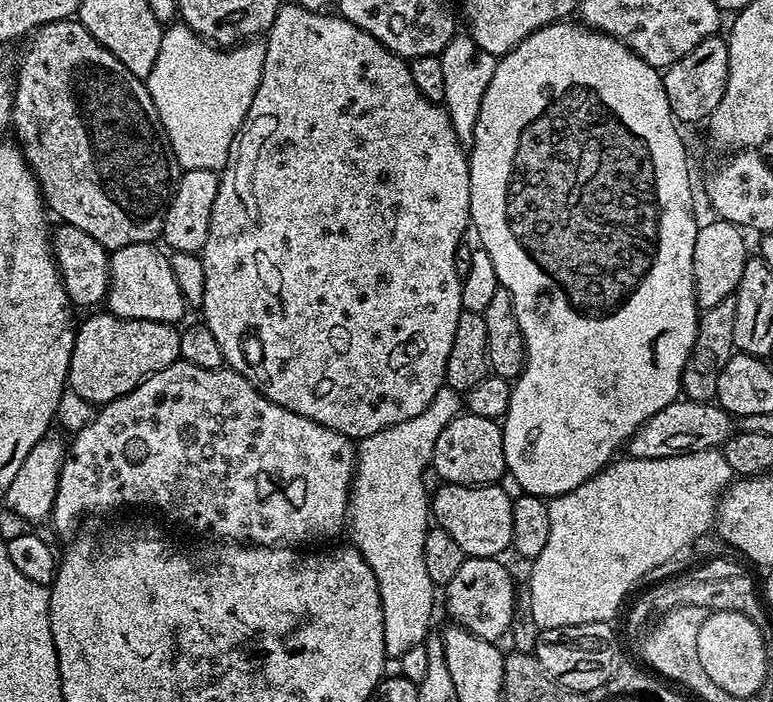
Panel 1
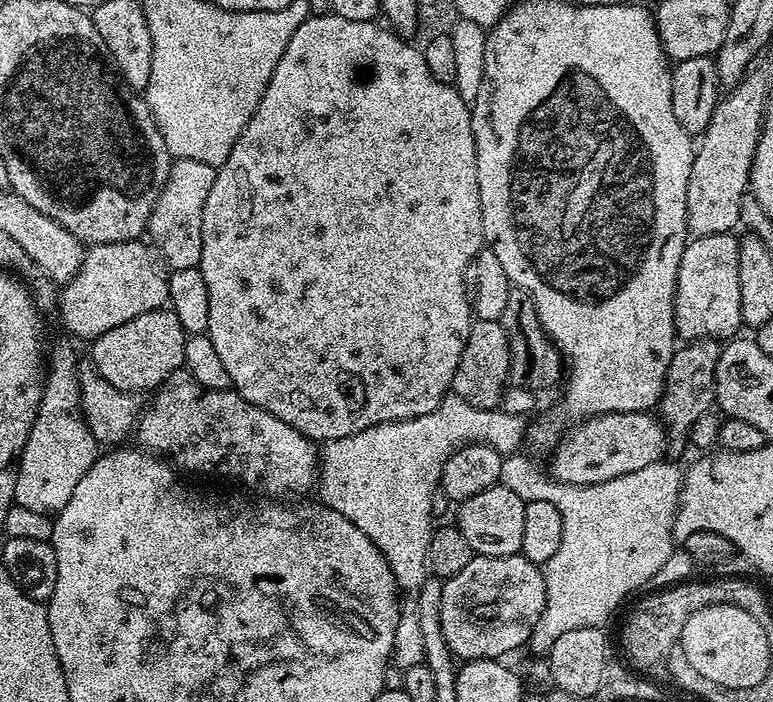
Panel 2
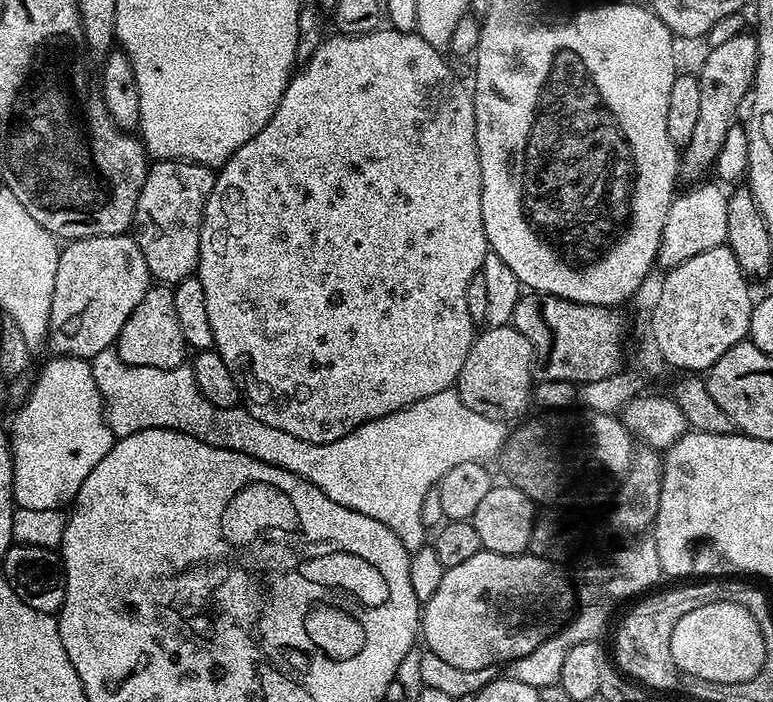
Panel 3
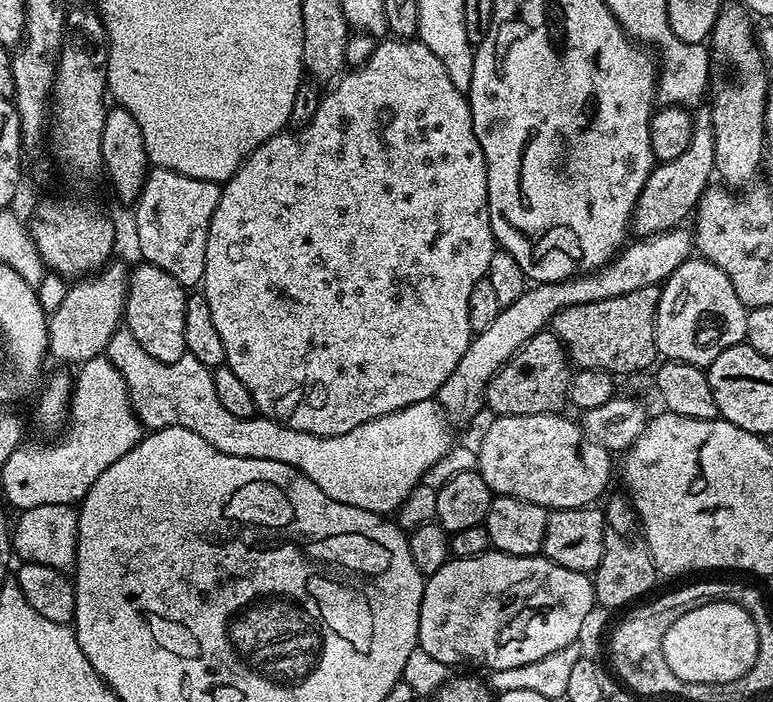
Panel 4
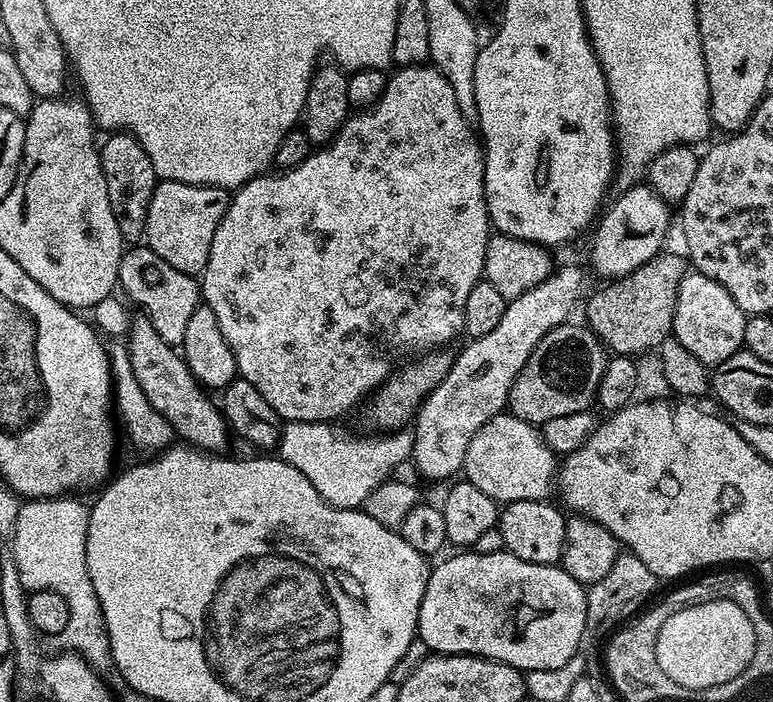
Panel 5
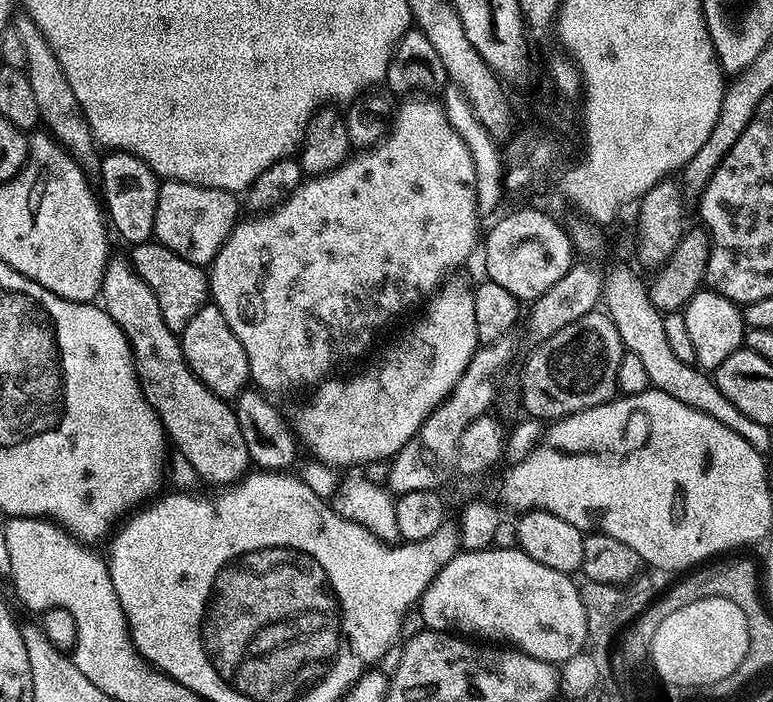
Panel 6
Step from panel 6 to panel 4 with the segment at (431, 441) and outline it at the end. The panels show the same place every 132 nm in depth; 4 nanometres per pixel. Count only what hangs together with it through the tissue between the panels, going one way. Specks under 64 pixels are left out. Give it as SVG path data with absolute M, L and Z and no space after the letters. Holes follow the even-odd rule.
M687 227L672 228L653 236L631 241L609 264L604 264L593 273L561 280L558 283L534 284L506 308L501 308L494 323L485 331L477 333L466 348L462 359L450 377L439 388L436 400L449 419L459 425L470 421L484 406L484 392L498 369L521 348L525 342L543 331L551 323L558 310L566 306L582 305L586 302L602 302L606 298L618 298L618 294L631 294L646 286L660 286L682 262L690 259L694 252L694 236Z

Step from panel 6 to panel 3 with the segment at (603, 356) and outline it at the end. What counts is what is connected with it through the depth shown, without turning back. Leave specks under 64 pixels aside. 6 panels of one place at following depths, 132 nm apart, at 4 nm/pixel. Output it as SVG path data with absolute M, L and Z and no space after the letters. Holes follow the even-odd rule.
M511 326L502 328L485 327L485 332L475 337L470 346L470 354L466 354L466 362L462 362L462 370L458 374L454 391L478 414L486 418L494 418L505 422L512 422L515 416L523 414L532 404L532 364L537 363L536 351L532 348L530 338Z

